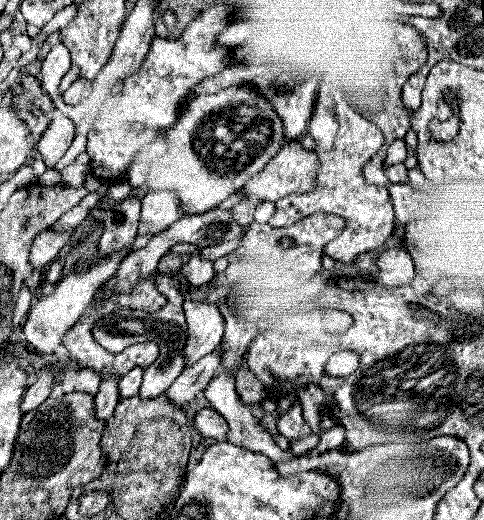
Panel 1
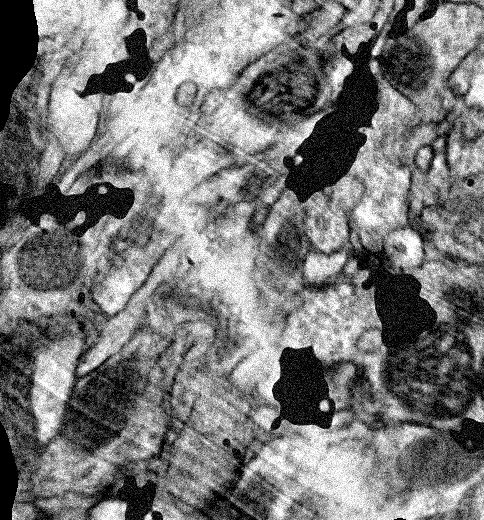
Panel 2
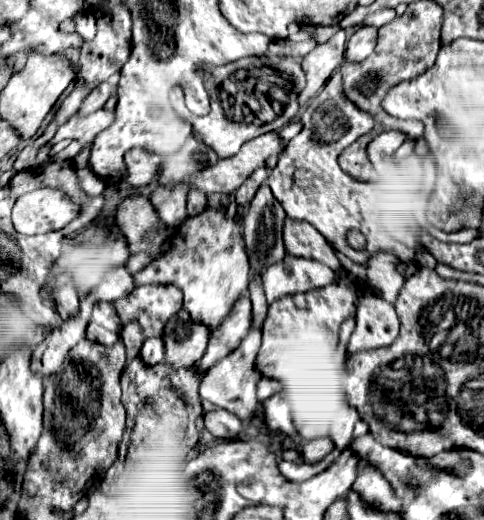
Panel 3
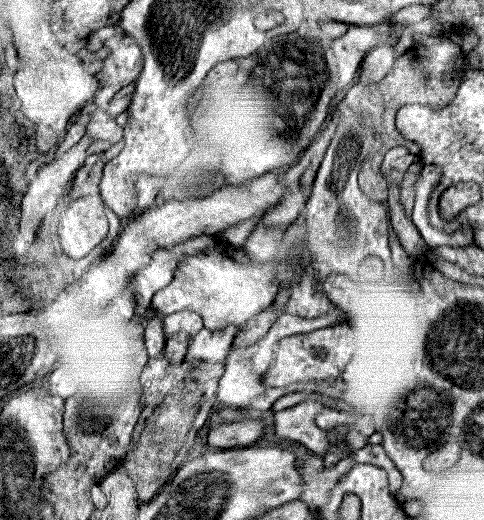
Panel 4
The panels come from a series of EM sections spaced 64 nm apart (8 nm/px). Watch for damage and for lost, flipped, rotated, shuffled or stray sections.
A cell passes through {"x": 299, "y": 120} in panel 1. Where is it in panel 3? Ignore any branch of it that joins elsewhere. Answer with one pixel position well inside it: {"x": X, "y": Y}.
{"x": 323, "y": 61}

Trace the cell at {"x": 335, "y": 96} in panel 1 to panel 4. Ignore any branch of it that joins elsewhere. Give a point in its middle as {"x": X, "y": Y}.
{"x": 343, "y": 229}

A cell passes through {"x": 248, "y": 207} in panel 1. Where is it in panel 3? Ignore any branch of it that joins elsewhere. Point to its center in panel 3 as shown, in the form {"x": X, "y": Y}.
{"x": 227, "y": 176}

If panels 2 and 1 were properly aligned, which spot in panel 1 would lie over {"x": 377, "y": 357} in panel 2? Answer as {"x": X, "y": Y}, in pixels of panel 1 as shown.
{"x": 350, "y": 380}

